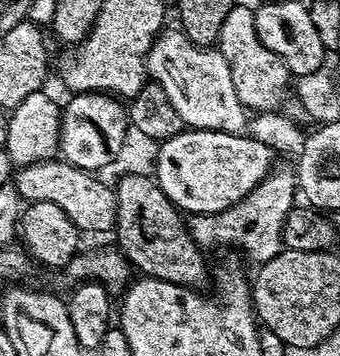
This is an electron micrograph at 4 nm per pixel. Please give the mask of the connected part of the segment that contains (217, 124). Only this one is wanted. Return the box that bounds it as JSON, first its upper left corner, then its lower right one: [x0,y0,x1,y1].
[146,29,247,135]

